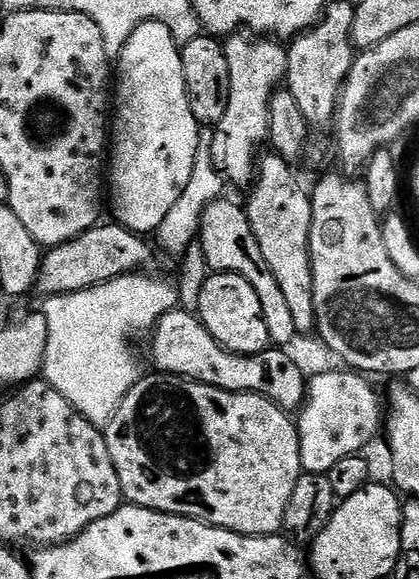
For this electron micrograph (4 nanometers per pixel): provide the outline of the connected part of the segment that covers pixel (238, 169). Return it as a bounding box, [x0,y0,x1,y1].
[217,32,287,187]

